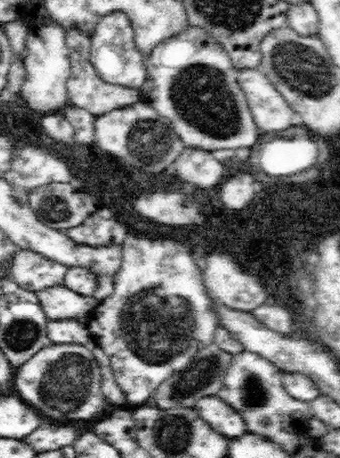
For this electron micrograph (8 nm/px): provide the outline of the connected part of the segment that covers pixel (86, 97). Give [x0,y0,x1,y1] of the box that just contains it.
[65,28,140,117]

